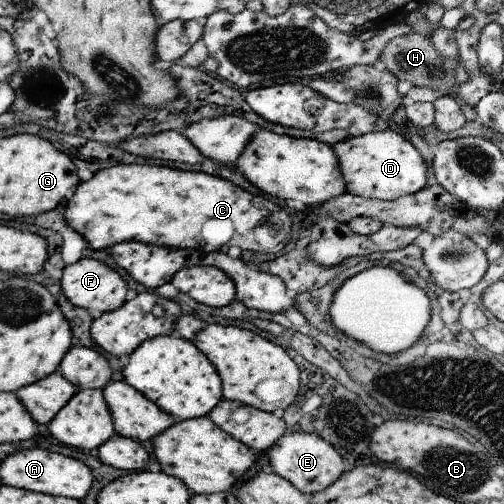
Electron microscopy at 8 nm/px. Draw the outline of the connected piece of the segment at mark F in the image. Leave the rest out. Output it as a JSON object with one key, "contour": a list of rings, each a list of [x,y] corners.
{"contour":[[[82,257],[78,262],[66,265],[60,280],[64,296],[75,306],[84,310],[100,310],[102,313],[112,312],[125,304],[126,282],[116,270],[108,268],[102,261]]]}

